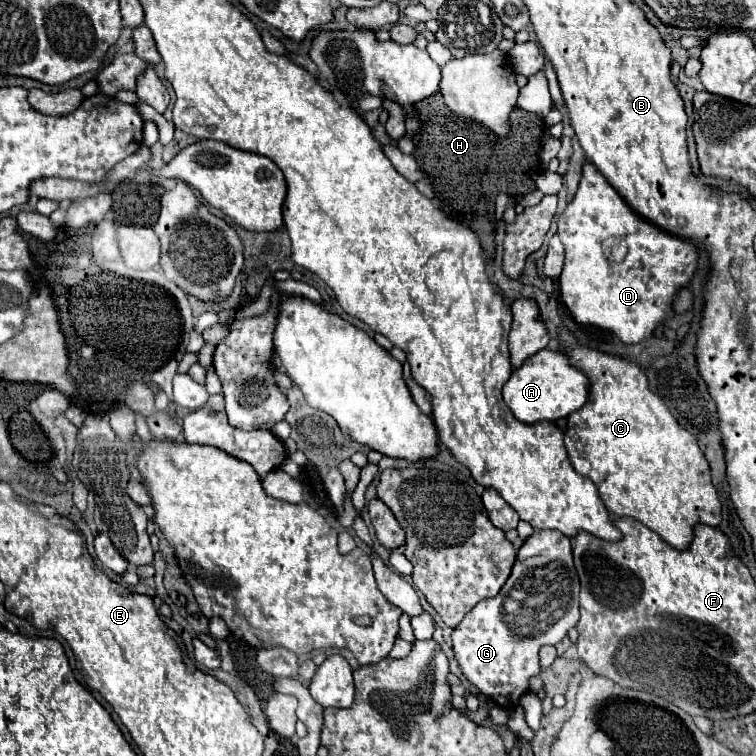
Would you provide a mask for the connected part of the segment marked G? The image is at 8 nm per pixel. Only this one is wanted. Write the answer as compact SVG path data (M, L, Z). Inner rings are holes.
M539 530L539 532L533 532L531 538L527 538L527 540L523 542L523 546L519 548L517 560L515 560L515 564L513 564L513 572L509 574L509 578L507 578L505 586L501 588L501 592L499 592L495 598L491 598L491 600L479 602L479 604L463 618L463 622L455 628L455 632L453 632L455 658L457 658L457 662L459 662L465 678L467 678L471 684L475 684L481 694L493 698L493 700L495 700L499 706L503 706L503 708L513 708L513 706L519 704L519 698L529 690L529 678L531 678L531 676L537 676L539 670L541 670L541 666L539 666L539 656L537 656L537 654L539 654L539 648L545 646L545 644L557 644L557 642L561 642L561 638L563 638L577 622L579 622L579 578L577 578L577 572L575 572L575 566L573 566L571 542L569 542L569 538L563 536L561 532L555 532L555 530Z

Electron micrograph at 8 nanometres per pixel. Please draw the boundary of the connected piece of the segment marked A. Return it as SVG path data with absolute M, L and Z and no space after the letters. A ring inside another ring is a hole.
M543 348L527 358L521 368L513 370L511 378L503 386L505 404L511 408L517 420L527 424L567 418L587 402L587 394L587 378L575 370L561 352L551 348Z

